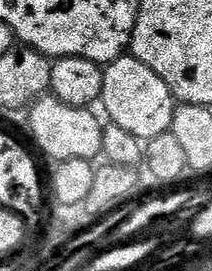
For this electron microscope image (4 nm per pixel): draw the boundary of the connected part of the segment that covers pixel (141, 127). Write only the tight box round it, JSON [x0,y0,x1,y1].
[101,55,176,143]

